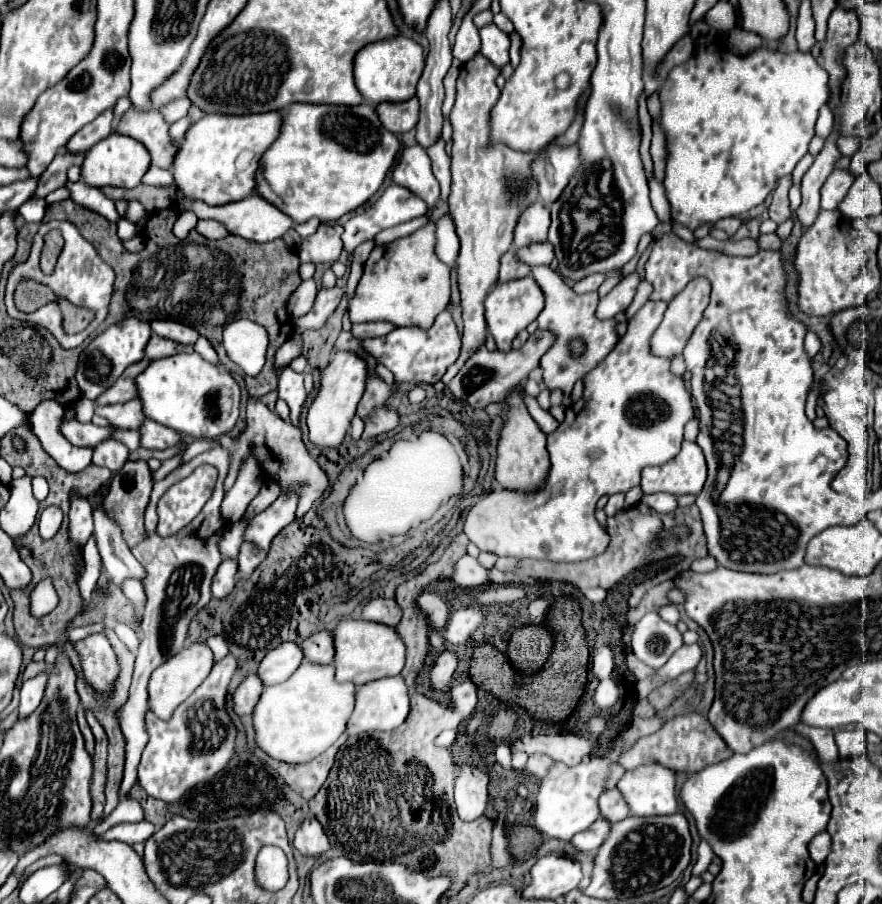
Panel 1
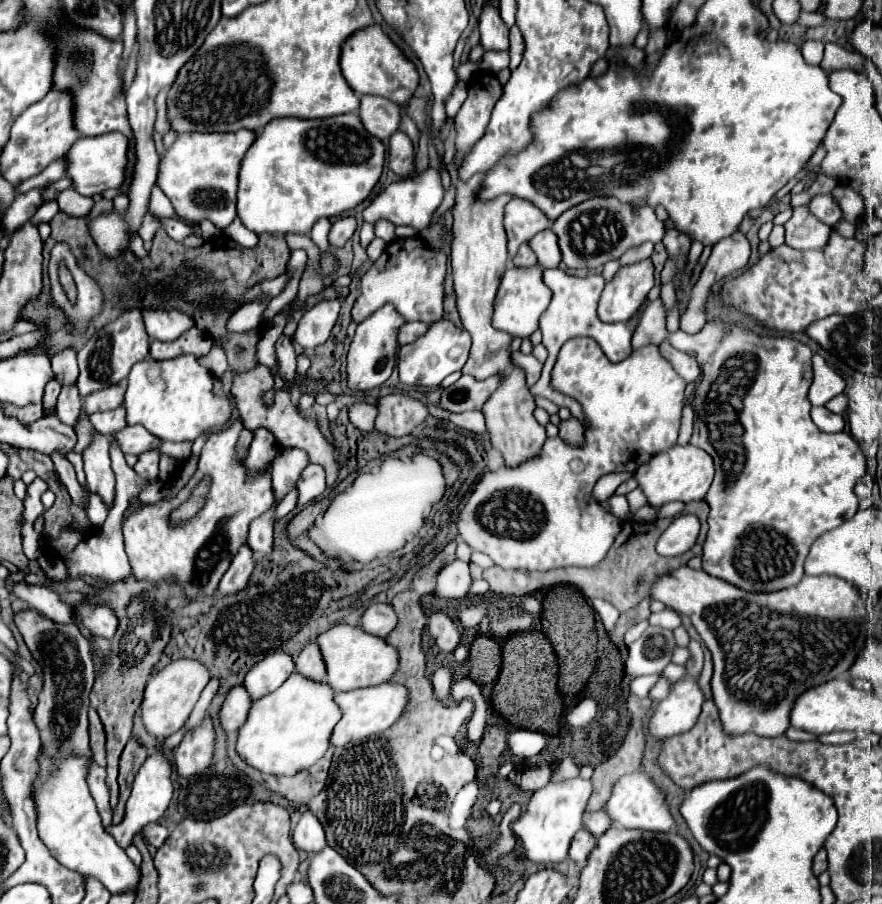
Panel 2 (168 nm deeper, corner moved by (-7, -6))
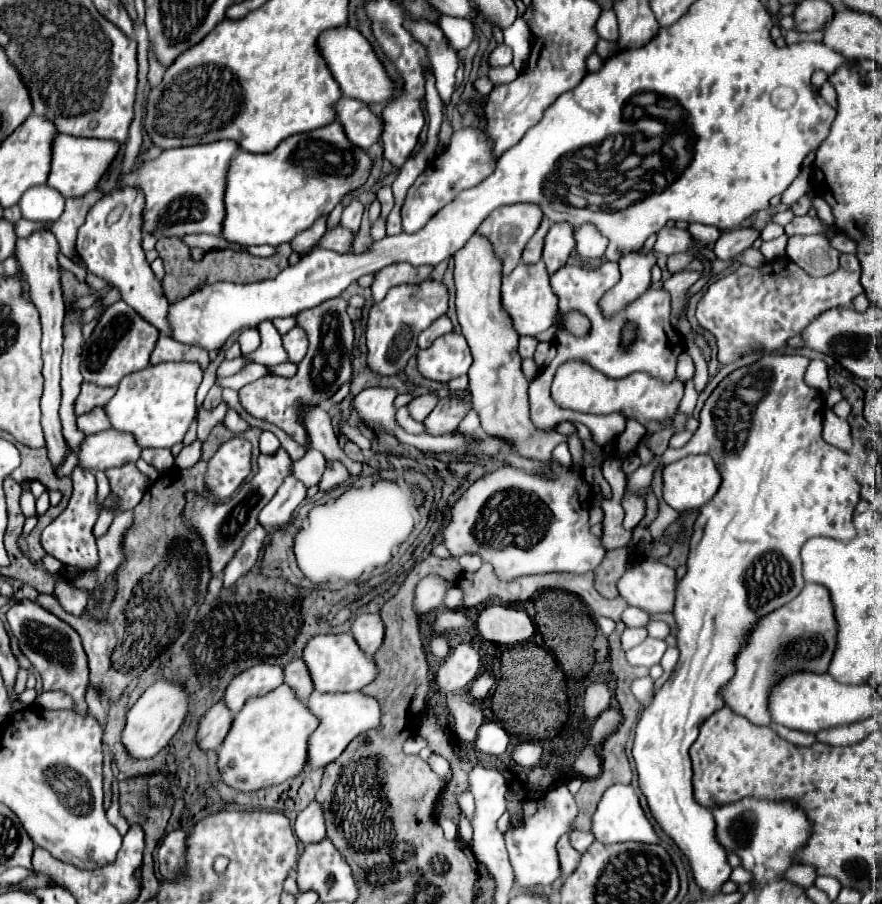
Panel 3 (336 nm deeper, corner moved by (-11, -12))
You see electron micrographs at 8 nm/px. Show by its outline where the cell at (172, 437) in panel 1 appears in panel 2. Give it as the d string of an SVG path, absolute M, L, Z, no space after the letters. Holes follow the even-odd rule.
M126 426L122 432L114 432L112 438L118 442L124 454L140 456L142 452L160 446L160 440L150 432L146 432L146 428L142 426Z

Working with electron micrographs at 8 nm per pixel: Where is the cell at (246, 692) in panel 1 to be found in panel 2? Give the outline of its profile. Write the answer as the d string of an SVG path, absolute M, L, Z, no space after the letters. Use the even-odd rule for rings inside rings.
M242 686L230 688L230 692L226 694L226 700L222 702L222 708L220 708L222 730L234 732L236 728L240 728L250 712L250 704L252 704L252 698L248 696L248 692Z

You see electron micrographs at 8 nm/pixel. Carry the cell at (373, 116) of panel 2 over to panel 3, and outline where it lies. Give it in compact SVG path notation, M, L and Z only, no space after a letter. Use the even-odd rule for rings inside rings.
M342 98L338 102L338 118L344 124L348 138L362 148L370 148L382 138L384 120L376 116L368 104L352 98Z

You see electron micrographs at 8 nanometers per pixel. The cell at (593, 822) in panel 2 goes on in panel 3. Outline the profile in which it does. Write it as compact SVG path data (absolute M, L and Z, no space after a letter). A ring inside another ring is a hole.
M574 830L570 834L570 840L572 840L572 846L578 850L578 852L586 852L588 846L596 840L592 832L584 832L584 830Z

